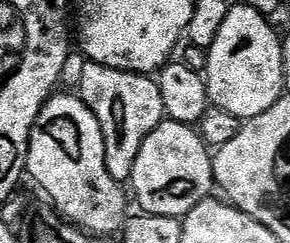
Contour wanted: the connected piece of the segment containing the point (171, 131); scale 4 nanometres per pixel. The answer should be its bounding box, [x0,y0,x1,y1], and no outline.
[129,121,214,219]

